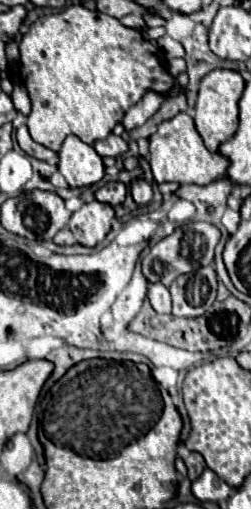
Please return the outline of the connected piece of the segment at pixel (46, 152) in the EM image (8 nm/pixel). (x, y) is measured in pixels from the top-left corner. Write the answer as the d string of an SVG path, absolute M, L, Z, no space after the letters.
M19 126L19 128L17 128L17 142L19 142L21 150L23 150L25 154L33 156L33 158L39 158L39 160L49 162L49 160L53 160L53 158L57 156L53 150L49 150L49 148L45 148L45 146L37 144L37 142L29 136L27 126Z

